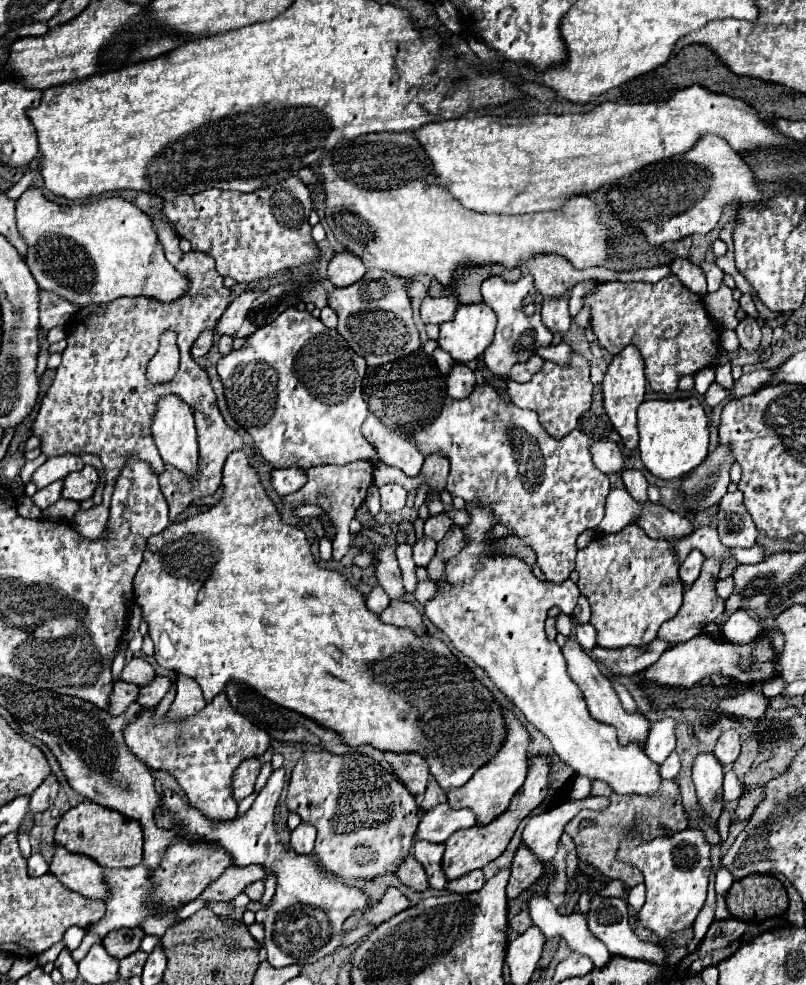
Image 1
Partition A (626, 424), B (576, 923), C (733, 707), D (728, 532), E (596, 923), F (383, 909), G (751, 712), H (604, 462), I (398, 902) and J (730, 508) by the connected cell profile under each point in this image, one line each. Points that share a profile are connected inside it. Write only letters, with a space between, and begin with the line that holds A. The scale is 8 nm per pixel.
A
B
C G
D J
E
F I
H

